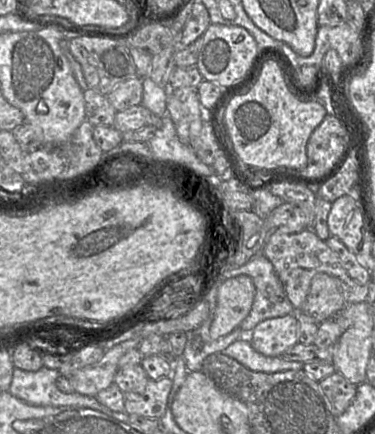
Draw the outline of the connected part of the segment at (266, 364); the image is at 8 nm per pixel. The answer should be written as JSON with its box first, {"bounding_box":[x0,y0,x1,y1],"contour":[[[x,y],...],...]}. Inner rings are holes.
{"bounding_box":[222,340,305,373],"contour":[[[237,340],[222,353],[253,372],[276,373],[303,370],[305,363],[287,361],[282,357],[268,357],[258,353],[247,340]]]}

